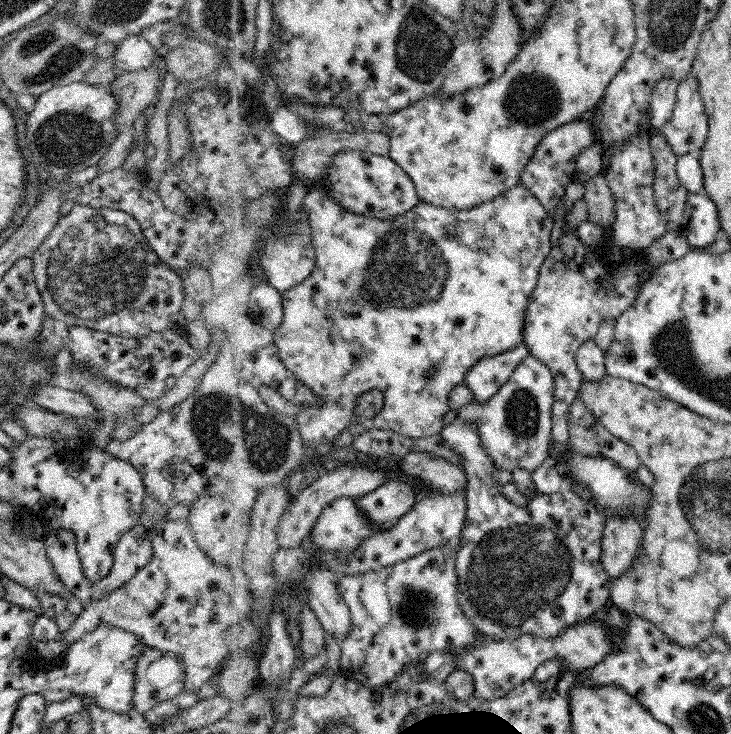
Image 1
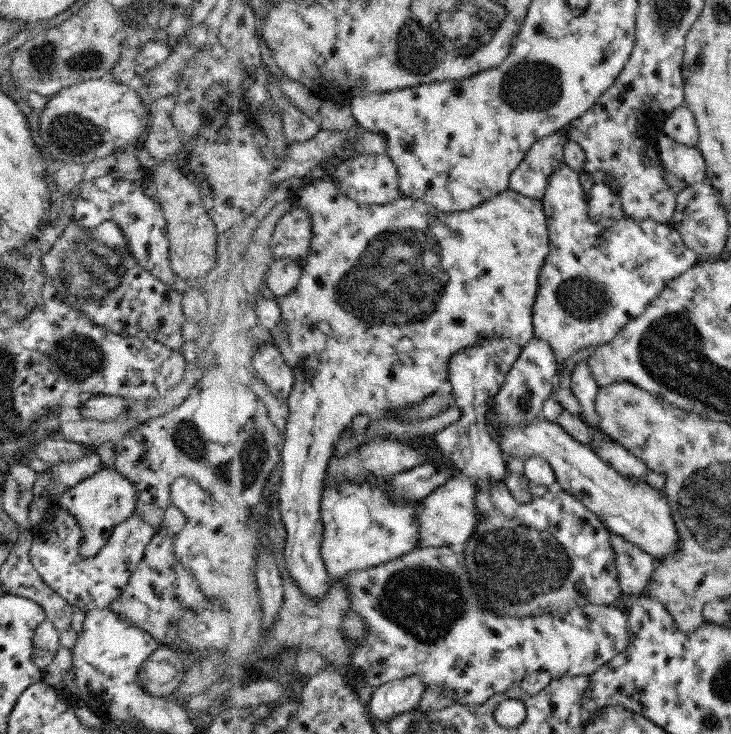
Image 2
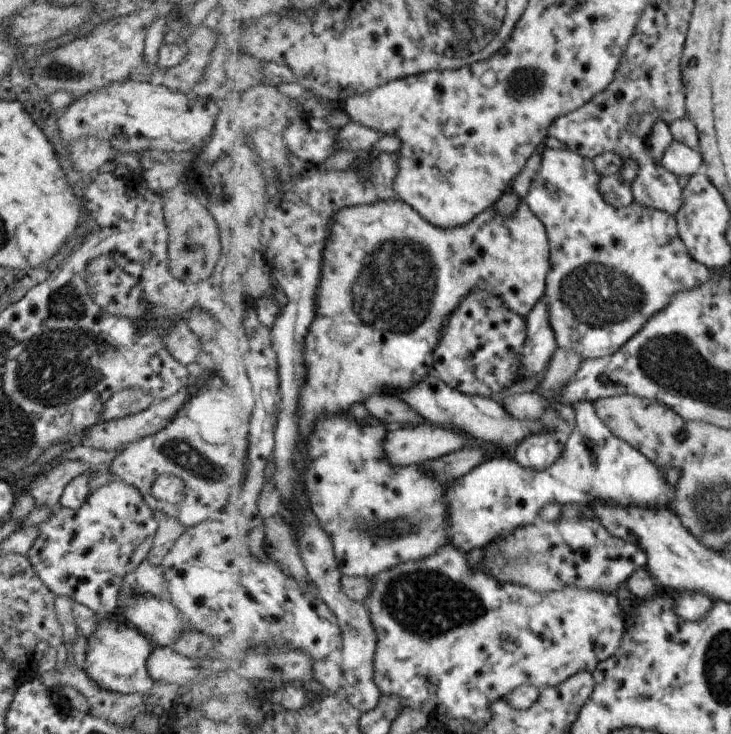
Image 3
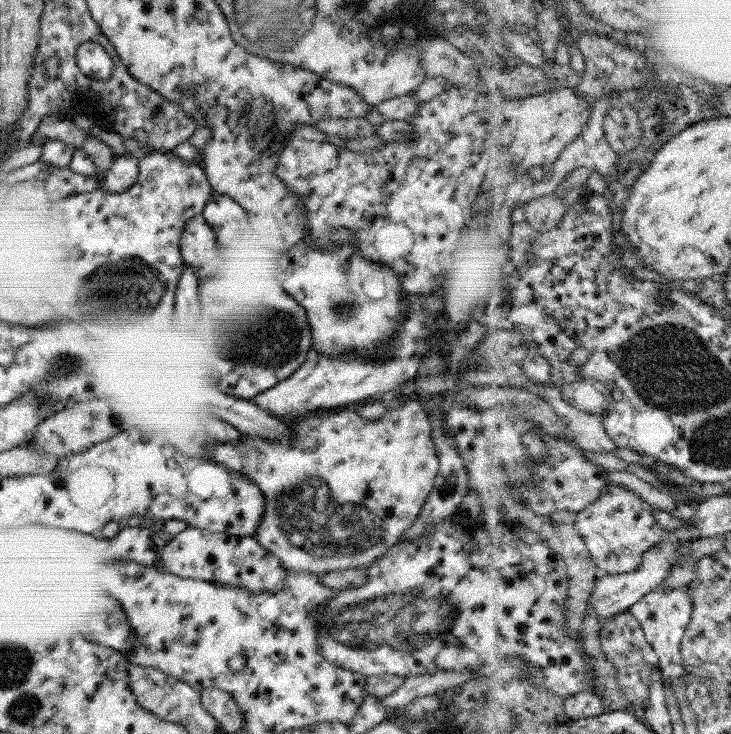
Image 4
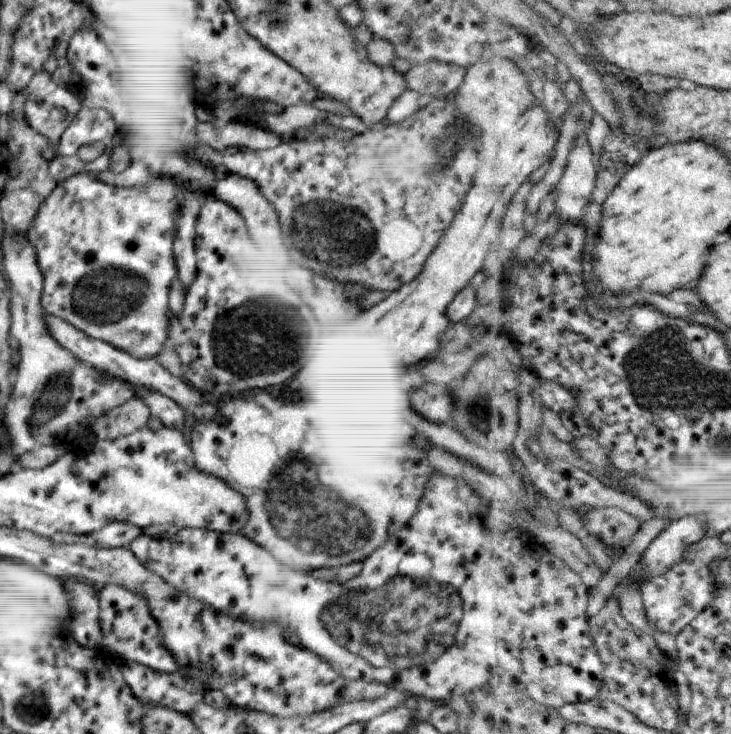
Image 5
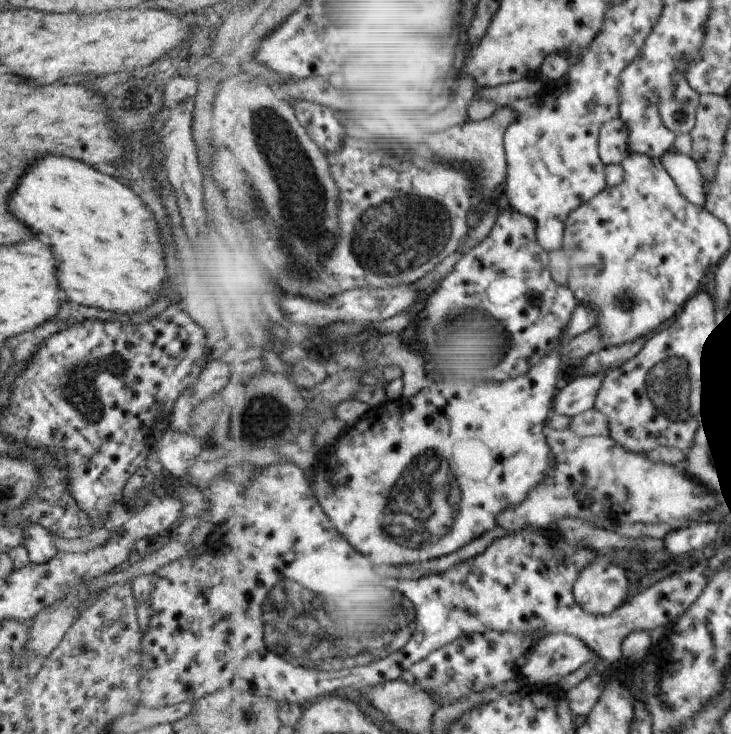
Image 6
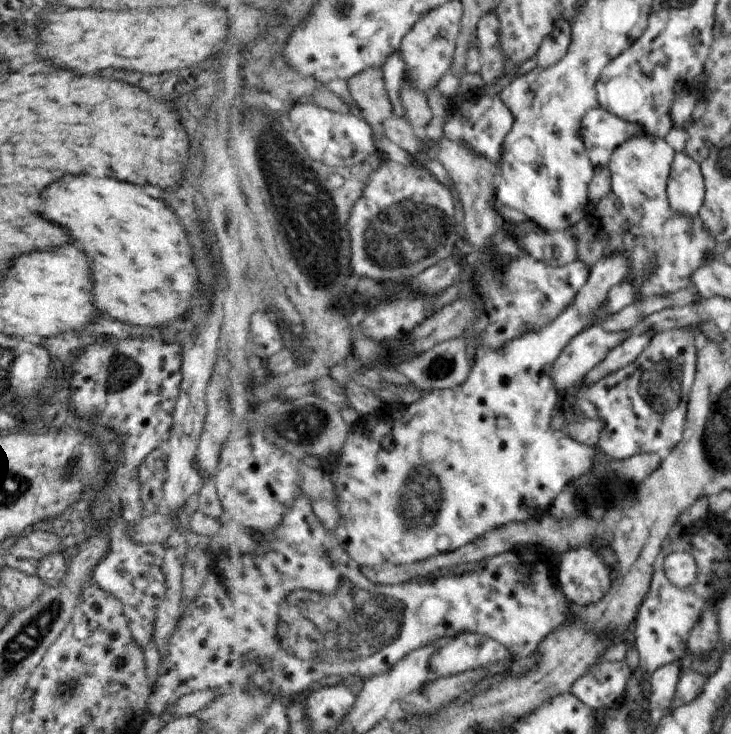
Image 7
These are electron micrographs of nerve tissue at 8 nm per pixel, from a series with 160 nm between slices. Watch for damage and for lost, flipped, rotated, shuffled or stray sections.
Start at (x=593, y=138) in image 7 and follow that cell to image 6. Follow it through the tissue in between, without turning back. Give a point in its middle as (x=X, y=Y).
(x=615, y=139)

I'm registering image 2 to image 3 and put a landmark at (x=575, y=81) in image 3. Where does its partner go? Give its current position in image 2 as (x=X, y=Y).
(x=575, y=81)

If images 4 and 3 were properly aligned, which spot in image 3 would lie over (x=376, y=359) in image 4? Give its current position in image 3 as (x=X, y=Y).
(x=354, y=359)

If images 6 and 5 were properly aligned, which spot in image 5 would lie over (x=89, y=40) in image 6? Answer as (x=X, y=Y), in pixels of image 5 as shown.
(x=641, y=40)

